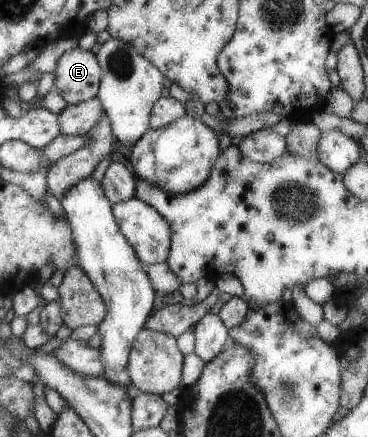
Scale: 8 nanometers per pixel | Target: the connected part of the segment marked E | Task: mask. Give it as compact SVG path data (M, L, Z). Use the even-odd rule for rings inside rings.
M76 46L64 52L54 70L54 85L69 104L98 97L104 69L96 54Z

